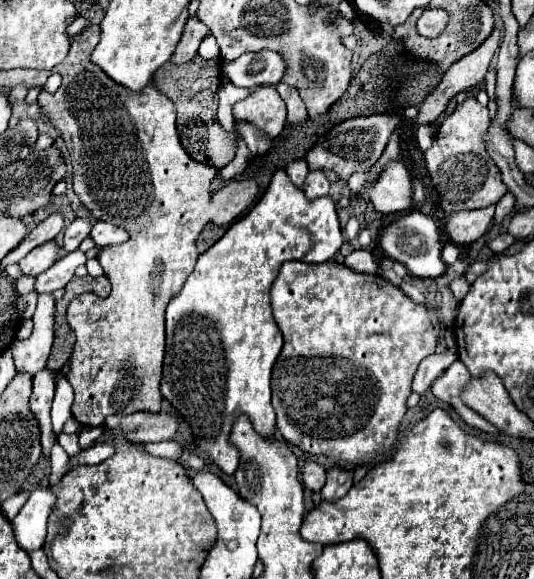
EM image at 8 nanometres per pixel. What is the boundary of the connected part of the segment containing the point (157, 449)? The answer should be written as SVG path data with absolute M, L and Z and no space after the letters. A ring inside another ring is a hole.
M158 441L158 443L140 443L150 455L166 457L166 459L178 459L182 453L182 447L174 441Z

